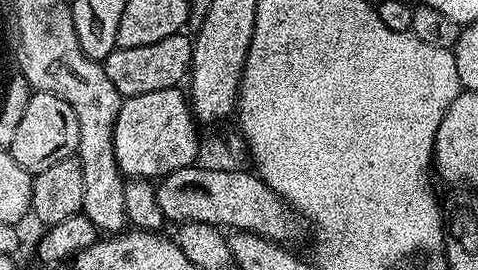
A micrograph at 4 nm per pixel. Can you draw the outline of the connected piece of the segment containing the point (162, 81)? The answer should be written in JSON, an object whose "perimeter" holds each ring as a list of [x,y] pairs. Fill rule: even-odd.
{"perimeter":[[[186,32],[174,33],[169,35],[169,39],[148,43],[146,47],[115,48],[101,64],[113,87],[117,87],[120,98],[149,95],[149,91],[165,91],[182,86],[190,74],[193,55],[193,41],[187,36]]]}

